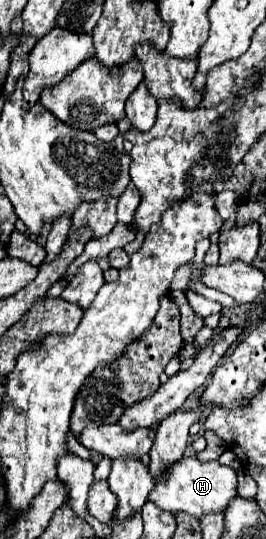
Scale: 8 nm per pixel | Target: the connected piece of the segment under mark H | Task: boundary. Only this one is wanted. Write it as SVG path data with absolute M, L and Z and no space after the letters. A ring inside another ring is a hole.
M184 457L182 461L178 461L178 465L174 465L174 469L170 469L166 481L156 483L150 493L150 501L166 509L168 513L188 513L200 521L208 513L224 513L230 501L238 495L236 487L236 473L230 467L220 465L218 461L200 463L196 457Z

